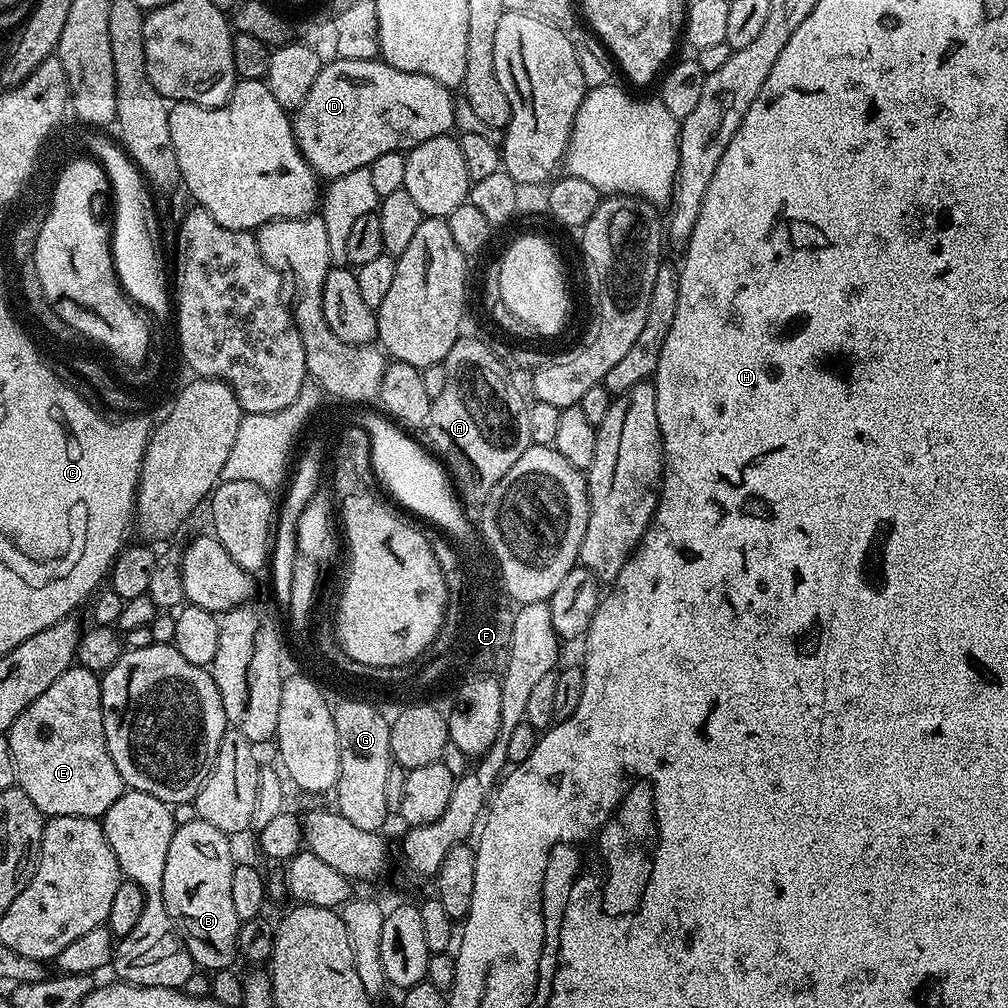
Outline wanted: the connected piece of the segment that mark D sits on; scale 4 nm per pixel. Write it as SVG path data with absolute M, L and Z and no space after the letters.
M332 58L321 67L306 102L295 109L292 132L317 177L331 182L352 170L369 167L382 154L407 154L430 138L449 135L456 128L458 103L452 96L453 89L442 82L403 72L380 58Z

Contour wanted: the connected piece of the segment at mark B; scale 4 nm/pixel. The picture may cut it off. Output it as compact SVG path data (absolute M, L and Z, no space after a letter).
M191 820L179 825L170 838L170 850L166 850L166 866L158 878L158 891L162 894L166 910L184 937L184 945L192 956L192 963L200 970L231 968L238 960L238 942L241 920L234 914L234 902L230 895L230 874L234 867L229 833L214 830L210 822Z

